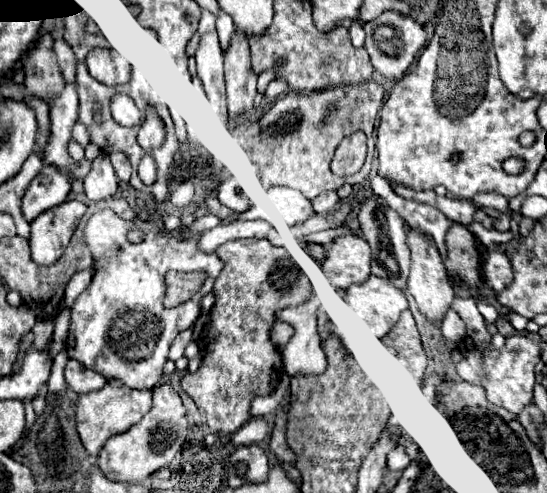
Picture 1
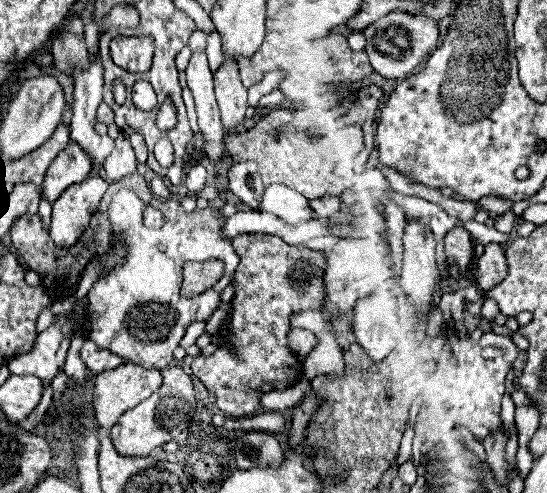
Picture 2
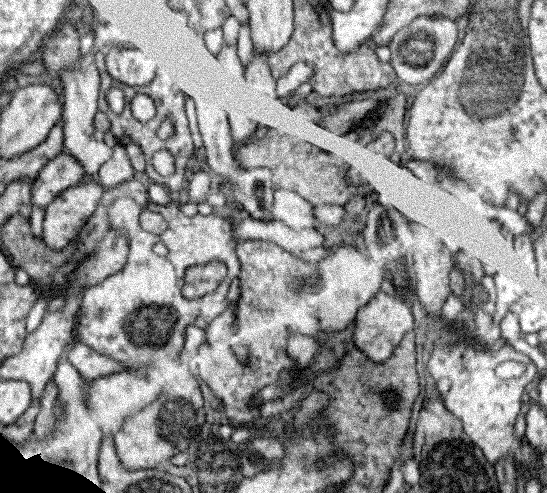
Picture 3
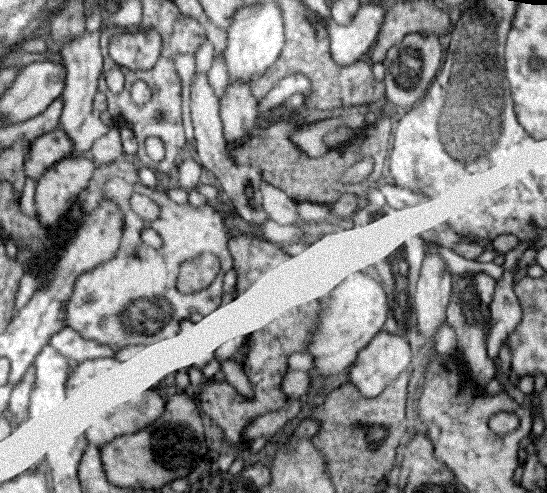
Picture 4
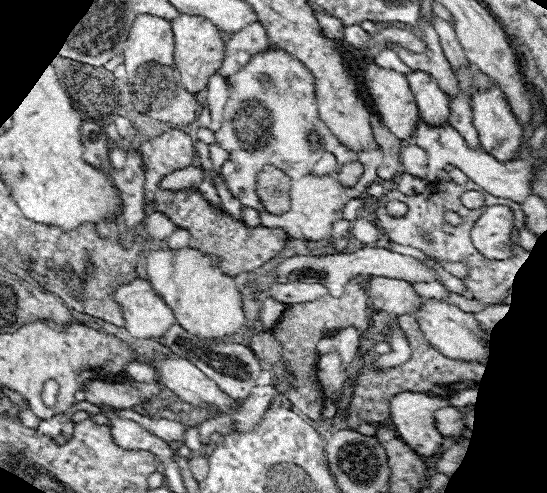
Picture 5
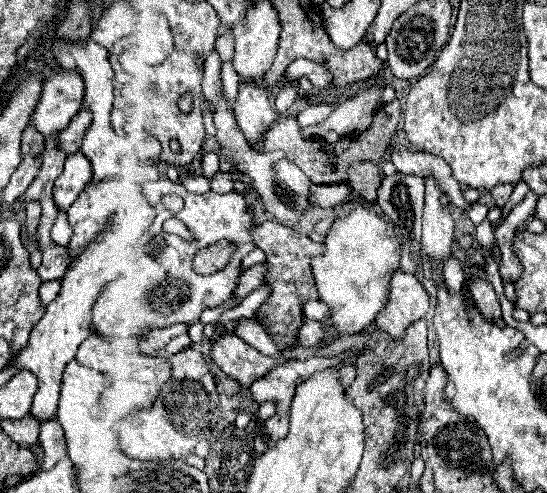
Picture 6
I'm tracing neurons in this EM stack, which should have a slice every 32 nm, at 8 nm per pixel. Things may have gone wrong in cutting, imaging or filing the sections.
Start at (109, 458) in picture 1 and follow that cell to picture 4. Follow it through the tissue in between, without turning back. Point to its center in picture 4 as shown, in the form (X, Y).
(142, 463)

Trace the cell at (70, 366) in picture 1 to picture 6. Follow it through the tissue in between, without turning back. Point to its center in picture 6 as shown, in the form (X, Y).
(101, 355)

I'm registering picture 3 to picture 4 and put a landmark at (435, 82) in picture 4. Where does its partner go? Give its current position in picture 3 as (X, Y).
(451, 57)

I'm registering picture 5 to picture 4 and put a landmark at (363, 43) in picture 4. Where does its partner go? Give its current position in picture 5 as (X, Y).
(404, 426)

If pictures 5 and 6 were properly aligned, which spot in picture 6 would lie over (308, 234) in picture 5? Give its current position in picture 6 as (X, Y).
(241, 209)

